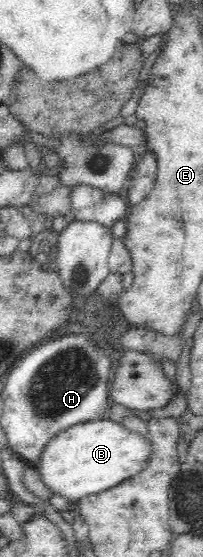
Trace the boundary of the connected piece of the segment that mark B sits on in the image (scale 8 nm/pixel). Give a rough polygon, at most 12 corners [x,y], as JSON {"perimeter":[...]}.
{"perimeter":[[103,417],[61,429],[27,464],[76,504],[137,475],[149,438]]}

